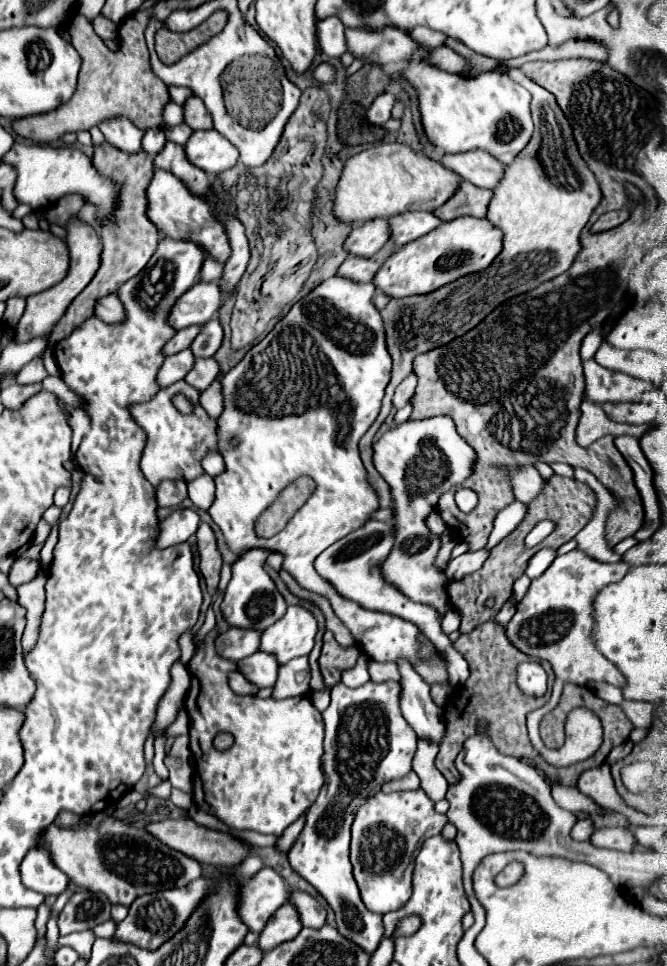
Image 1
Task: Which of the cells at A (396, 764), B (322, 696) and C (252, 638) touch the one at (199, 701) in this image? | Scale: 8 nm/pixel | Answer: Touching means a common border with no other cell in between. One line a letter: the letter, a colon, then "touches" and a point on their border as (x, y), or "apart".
A: touches (322, 747)
B: touches (313, 704)
C: touches (222, 655)

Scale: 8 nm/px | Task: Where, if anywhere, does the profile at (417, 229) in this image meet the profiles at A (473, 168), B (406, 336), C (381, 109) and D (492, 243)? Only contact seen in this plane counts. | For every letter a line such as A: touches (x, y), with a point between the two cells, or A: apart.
A: apart
B: apart
C: apart
D: touches (422, 235)

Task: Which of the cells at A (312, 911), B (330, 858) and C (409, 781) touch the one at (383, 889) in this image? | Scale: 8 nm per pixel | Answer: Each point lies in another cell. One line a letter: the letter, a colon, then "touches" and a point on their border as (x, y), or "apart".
A: apart
B: touches (352, 865)
C: touches (398, 790)

